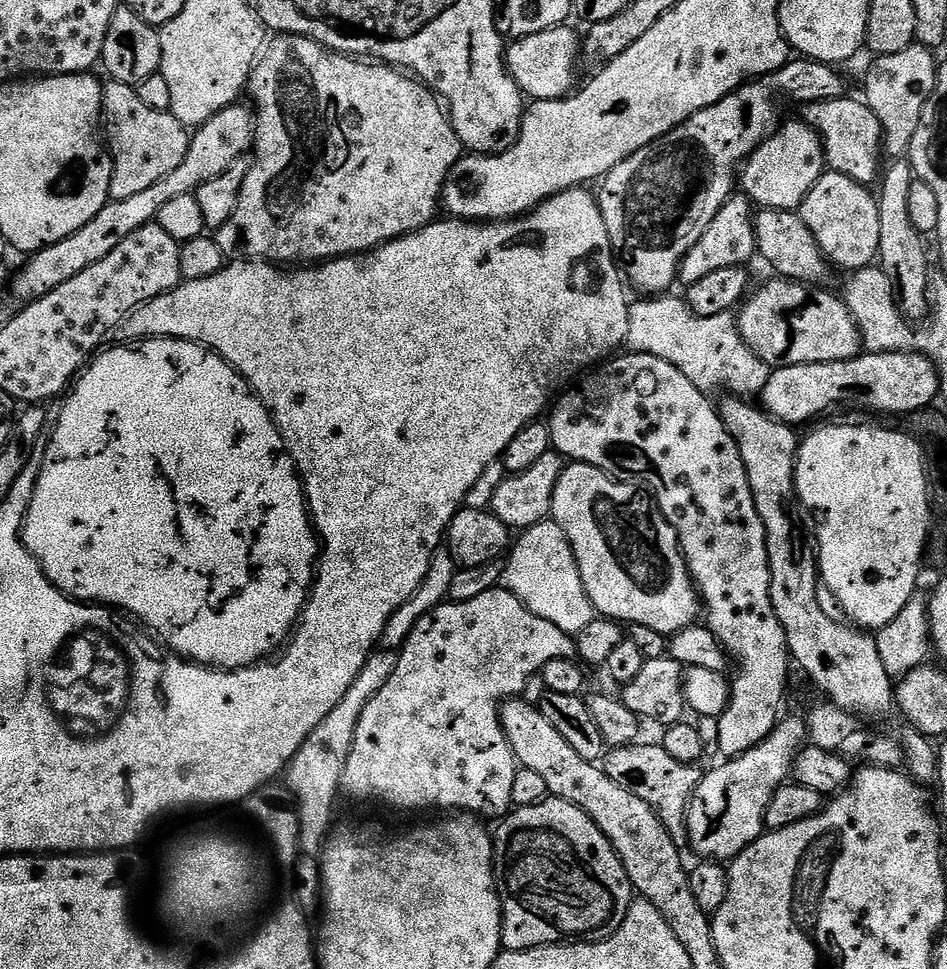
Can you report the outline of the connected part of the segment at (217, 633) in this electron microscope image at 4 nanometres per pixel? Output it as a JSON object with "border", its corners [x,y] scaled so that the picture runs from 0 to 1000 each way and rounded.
{"border":[[[176,349],[127,358],[131,359],[107,362],[83,385],[67,414],[69,417],[63,421],[63,430],[60,433],[58,430],[40,497],[25,533],[25,562],[42,581],[46,595],[54,603],[61,602],[63,606],[82,615],[99,615],[132,623],[135,632],[146,632],[159,641],[170,662],[195,682],[233,691],[265,689],[286,678],[286,673],[291,668],[295,670],[309,655],[336,590],[336,554],[327,536],[313,481],[304,470],[300,453],[287,434],[283,420],[267,405],[261,392],[229,363],[200,351]]]}

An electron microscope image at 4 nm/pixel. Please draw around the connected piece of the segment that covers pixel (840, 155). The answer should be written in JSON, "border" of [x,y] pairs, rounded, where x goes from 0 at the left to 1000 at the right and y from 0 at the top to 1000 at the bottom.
{"border":[[[892,101],[890,103],[863,103],[848,108],[848,127],[853,128],[866,139],[870,152],[870,168],[885,180],[893,180],[893,184],[902,184],[902,188],[918,192],[926,189],[931,178],[931,150],[933,135],[919,109],[911,102]]]}

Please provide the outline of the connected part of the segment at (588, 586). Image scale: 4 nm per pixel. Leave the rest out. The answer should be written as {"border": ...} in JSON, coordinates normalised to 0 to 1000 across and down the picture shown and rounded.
{"border":[[[604,477],[597,482],[593,493],[589,493],[589,502],[585,502],[582,536],[593,543],[610,580],[615,605],[635,637],[660,645],[673,644],[676,648],[698,652],[701,658],[709,658],[716,650],[724,650],[724,646],[740,639],[741,620],[731,601],[712,543],[707,543],[693,523],[692,515],[675,506],[671,498],[642,491],[622,479]]]}

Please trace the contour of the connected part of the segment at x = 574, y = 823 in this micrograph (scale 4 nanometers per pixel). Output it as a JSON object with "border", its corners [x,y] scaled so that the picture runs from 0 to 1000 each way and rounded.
{"border":[[[580,824],[573,826],[571,830],[537,837],[536,841],[527,847],[527,850],[528,856],[523,856],[522,859],[522,899],[528,922],[528,939],[532,946],[528,973],[535,981],[546,982],[547,980],[571,978],[578,974],[592,973],[595,970],[600,972],[628,972],[639,970],[640,967],[649,964],[653,956],[657,956],[657,951],[665,939],[669,928],[669,917],[645,867],[640,865],[640,861],[636,861],[636,857],[631,857],[631,852],[621,843],[620,838],[616,838],[614,834],[597,826]]]}

